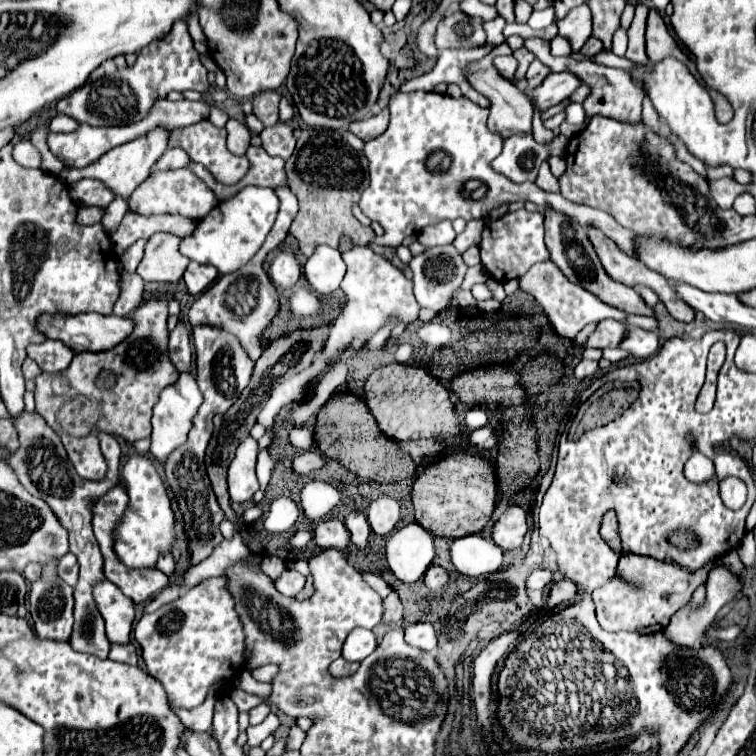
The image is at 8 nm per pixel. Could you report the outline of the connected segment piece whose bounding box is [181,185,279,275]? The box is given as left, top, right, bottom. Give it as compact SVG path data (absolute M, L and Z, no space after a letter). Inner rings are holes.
M245 187L235 197L219 203L203 221L199 221L193 235L181 241L181 253L201 265L213 265L221 275L241 269L263 245L279 211L279 199L273 189Z

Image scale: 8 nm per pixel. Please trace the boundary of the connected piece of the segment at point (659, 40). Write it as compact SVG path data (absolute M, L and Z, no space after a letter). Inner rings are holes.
M655 9L649 11L649 19L647 19L647 57L651 63L659 63L665 57L675 57L695 73L693 59L687 59L689 55L683 53L675 37L671 37L663 17Z

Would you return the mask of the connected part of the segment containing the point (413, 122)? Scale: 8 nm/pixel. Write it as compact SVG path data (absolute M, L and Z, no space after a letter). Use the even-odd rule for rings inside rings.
M397 91L389 99L389 111L391 121L387 131L365 143L371 185L359 201L361 211L385 229L379 245L399 247L407 235L417 235L427 225L445 219L453 221L457 217L463 217L465 221L483 219L501 205L513 201L533 201L541 209L553 209L577 219L583 227L591 225L601 229L619 245L619 249L635 257L635 233L613 221L609 213L565 201L561 193L547 193L535 183L513 183L505 175L493 171L491 161L501 153L503 139L499 133L489 131L489 111L475 105L467 97L453 99L433 91Z

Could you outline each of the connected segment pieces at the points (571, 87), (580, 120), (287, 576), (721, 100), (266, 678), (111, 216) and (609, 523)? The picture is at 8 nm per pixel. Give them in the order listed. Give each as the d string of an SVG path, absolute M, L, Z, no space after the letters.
M551 73L535 89L533 105L535 105L535 109L539 109L543 113L549 107L565 101L579 85L581 85L581 81L575 75L571 75L571 73Z
M571 103L567 105L567 123L570 124L583 124L585 120L585 109L581 103Z
M285 569L285 573L281 573L279 581L275 583L275 587L287 597L295 597L303 589L303 585L305 585L305 575L293 569Z
M715 93L713 103L715 103L715 115L717 115L717 121L719 121L719 123L729 123L729 121L733 119L733 109L731 109L729 101L727 101L725 97L721 97L721 95Z
M265 665L265 667L253 669L253 671L251 671L251 675L253 675L253 679L257 679L257 681L269 683L269 681L277 675L277 665Z
M113 199L113 201L103 209L101 225L103 225L103 229L105 229L109 235L113 235L113 233L117 231L119 223L121 223L121 219L123 219L123 215L125 215L125 211L127 211L127 203L125 203L123 199Z
M609 511L603 519L603 525L601 525L601 535L609 541L609 545L613 545L613 549L621 549L621 539L619 539L619 533L617 533L617 519L615 519L615 513Z

